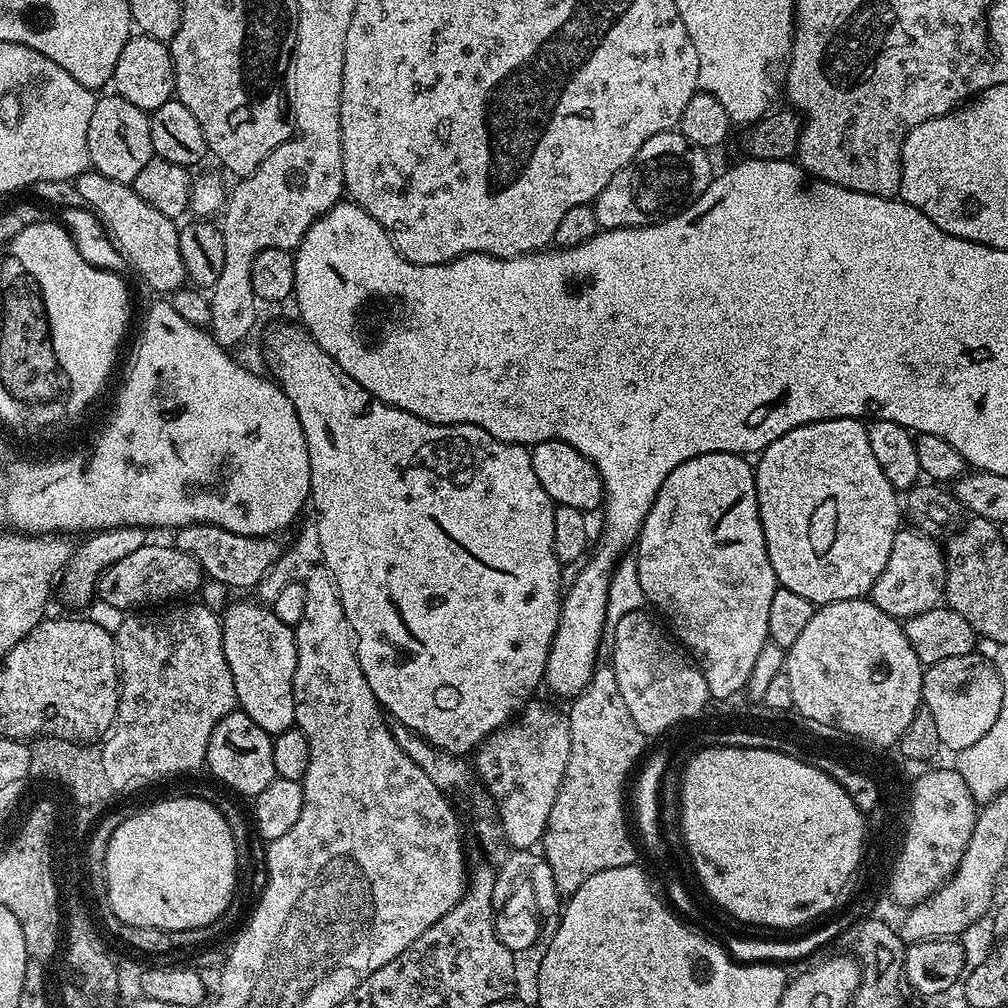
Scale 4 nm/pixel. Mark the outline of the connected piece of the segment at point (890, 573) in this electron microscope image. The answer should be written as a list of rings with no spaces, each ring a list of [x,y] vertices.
[[[904,526],[896,533],[894,546],[890,546],[890,558],[886,558],[886,570],[878,574],[878,582],[874,582],[870,599],[878,606],[878,610],[895,616],[897,620],[903,622],[912,616],[926,614],[926,610],[937,607],[944,600],[945,578],[943,547],[939,543],[936,545],[926,533],[915,532],[914,529]]]

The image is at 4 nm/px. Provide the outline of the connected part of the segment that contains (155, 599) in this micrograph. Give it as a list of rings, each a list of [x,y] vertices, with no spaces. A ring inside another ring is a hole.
[[[149,542],[138,550],[126,554],[126,558],[112,565],[107,572],[100,573],[98,596],[101,596],[112,608],[144,610],[149,606],[167,605],[177,598],[191,597],[188,596],[191,592],[199,590],[200,580],[202,581],[202,569],[193,556],[180,551],[175,546],[167,548],[164,544]],[[147,604],[152,605],[147,606]]]

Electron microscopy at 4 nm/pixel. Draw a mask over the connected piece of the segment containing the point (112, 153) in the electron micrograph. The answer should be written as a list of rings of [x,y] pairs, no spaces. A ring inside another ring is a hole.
[[[101,95],[94,106],[94,114],[90,114],[90,126],[86,126],[89,165],[106,174],[106,178],[114,178],[114,182],[132,185],[142,166],[154,159],[148,117],[149,113],[134,106],[134,102],[126,102],[126,98]]]

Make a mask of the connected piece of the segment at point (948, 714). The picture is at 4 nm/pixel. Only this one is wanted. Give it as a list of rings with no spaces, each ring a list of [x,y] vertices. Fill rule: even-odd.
[[[973,654],[943,659],[942,662],[929,665],[924,672],[923,705],[934,716],[941,745],[956,754],[978,742],[994,726],[1001,710],[1000,675],[989,661],[987,663],[978,657]]]

